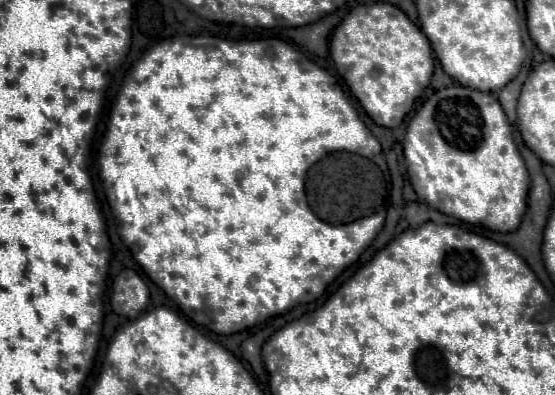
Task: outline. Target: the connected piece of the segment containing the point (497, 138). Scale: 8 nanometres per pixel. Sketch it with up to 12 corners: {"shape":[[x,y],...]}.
{"shape":[[435,92],[409,122],[431,208],[519,228],[529,174],[493,94]]}

